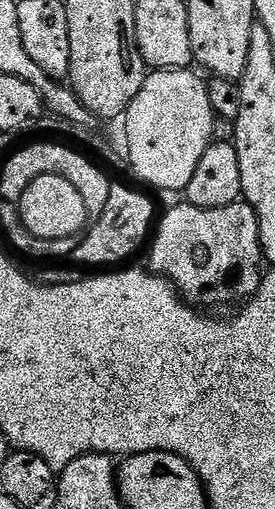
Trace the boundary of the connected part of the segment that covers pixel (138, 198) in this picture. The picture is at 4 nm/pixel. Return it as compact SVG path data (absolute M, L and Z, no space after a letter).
M119 182L113 183L110 199L106 201L106 210L102 210L102 214L95 217L87 231L81 235L81 245L71 254L71 262L89 264L90 267L96 268L92 270L104 270L107 269L104 268L107 264L123 265L120 264L123 260L130 259L143 244L145 247L149 243L158 211L156 212L151 198L147 196L149 193L139 187L136 188L127 188Z

